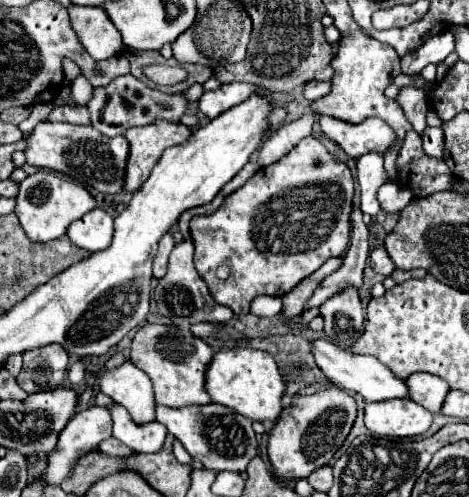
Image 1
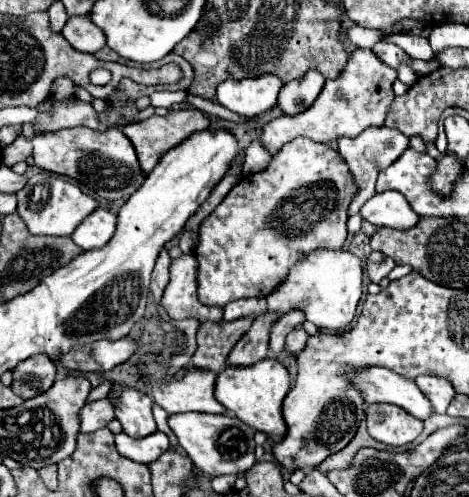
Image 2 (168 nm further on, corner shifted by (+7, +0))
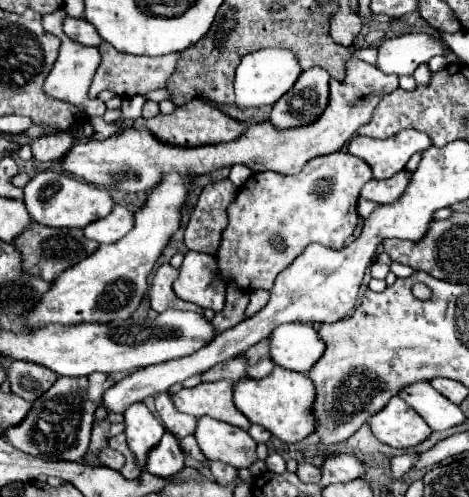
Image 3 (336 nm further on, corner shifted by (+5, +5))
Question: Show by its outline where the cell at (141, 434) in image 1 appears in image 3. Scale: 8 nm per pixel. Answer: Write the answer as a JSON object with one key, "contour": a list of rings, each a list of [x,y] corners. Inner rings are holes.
{"contour":[[[166,432],[162,440],[146,454],[146,470],[156,476],[174,476],[184,468],[184,456],[178,446],[178,440]]]}

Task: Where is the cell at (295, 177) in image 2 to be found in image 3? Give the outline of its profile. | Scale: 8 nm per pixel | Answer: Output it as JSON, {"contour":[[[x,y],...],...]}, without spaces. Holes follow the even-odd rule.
{"contour":[[[334,152],[326,156],[316,156],[306,162],[302,172],[294,176],[284,176],[272,170],[266,172],[256,172],[252,174],[244,186],[240,186],[234,204],[228,206],[228,226],[222,232],[220,248],[216,252],[216,264],[218,264],[218,276],[226,284],[236,284],[244,292],[254,292],[260,288],[270,290],[276,276],[310,244],[310,242],[320,242],[328,248],[342,248],[346,240],[354,234],[358,226],[358,198],[362,186],[372,180],[370,166],[362,160],[356,158],[348,152]],[[272,236],[280,236],[284,240],[284,248],[278,250],[272,244]]]}

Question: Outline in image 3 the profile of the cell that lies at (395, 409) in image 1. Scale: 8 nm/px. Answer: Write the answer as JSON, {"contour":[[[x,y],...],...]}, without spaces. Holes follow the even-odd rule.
{"contour":[[[398,396],[388,400],[388,404],[380,412],[370,416],[368,424],[372,428],[372,434],[392,448],[416,446],[432,432],[422,416],[410,410],[408,404]]]}

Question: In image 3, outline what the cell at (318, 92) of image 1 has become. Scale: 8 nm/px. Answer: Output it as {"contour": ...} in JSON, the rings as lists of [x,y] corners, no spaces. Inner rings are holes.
{"contour":[[[310,68],[302,72],[290,92],[282,96],[272,108],[270,122],[276,128],[294,128],[310,124],[326,108],[330,74],[324,68]]]}

